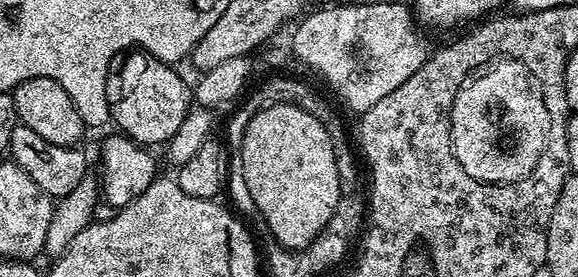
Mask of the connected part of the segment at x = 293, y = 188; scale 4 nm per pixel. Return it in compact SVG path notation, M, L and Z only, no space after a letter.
M294 103L263 107L245 127L241 166L243 177L247 177L247 189L251 189L259 213L265 218L268 234L284 248L307 248L327 225L335 207L342 199L343 192L339 185L333 135L329 130L330 128L319 122L310 111L296 107Z

